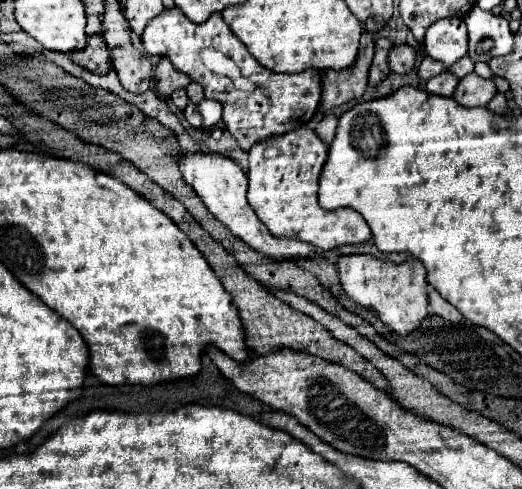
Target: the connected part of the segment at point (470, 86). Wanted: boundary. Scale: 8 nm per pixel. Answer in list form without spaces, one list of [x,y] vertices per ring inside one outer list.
[[[473,72],[459,80],[459,86],[457,86],[457,92],[453,94],[453,98],[461,106],[475,108],[475,106],[487,106],[495,94],[497,94],[497,88],[495,88],[493,80],[485,80]]]

